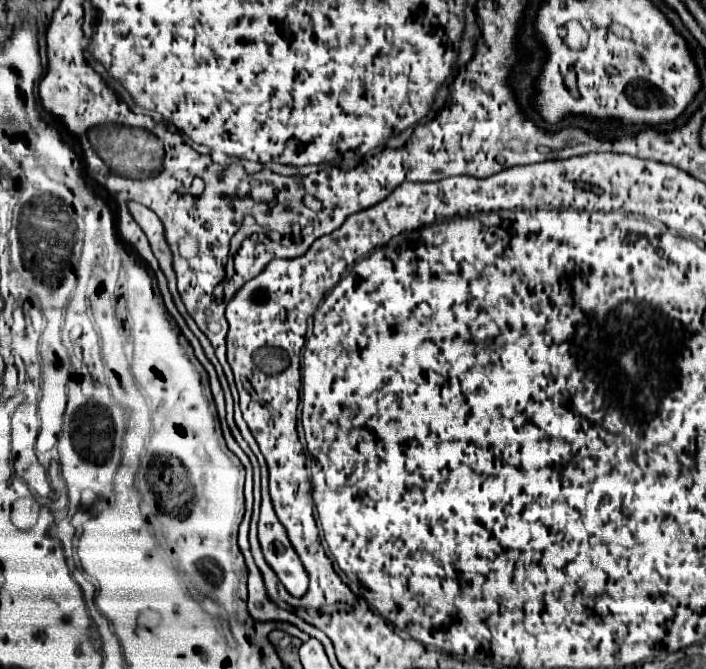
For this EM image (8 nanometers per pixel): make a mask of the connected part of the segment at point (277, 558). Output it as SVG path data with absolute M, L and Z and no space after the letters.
M262 514L262 524L258 524L258 540L264 552L264 560L268 566L276 572L284 588L294 596L300 598L308 590L308 578L302 570L302 564L298 562L298 556L294 554L294 548L290 546L286 532L276 528L272 520L268 520L268 514L264 518Z

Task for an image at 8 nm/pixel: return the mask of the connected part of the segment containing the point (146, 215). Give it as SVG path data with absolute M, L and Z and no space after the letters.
M128 202L128 210L130 210L132 218L136 220L136 224L142 228L142 232L146 234L146 238L150 242L150 248L152 248L158 264L160 264L160 270L164 272L164 276L168 280L170 294L172 294L174 302L178 304L180 296L178 296L178 290L176 290L176 274L172 270L170 248L166 246L166 240L162 236L162 222L158 220L158 216L150 208L146 208L146 206L138 204L138 202Z

